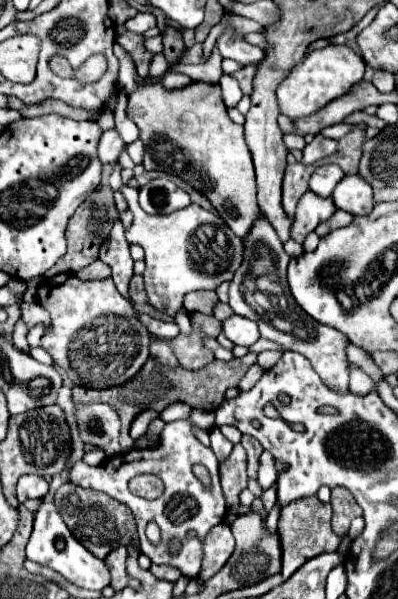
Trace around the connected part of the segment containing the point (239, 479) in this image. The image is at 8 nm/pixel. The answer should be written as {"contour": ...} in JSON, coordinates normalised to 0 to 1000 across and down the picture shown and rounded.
{"contour":[[[598,740],[588,743],[573,770],[558,776],[553,786],[553,803],[558,803],[558,816],[563,816],[563,830],[568,830],[568,843],[573,853],[583,860],[593,860],[603,836],[598,826],[608,816],[618,816],[623,810],[623,793],[618,793],[618,753],[613,746]]]}

